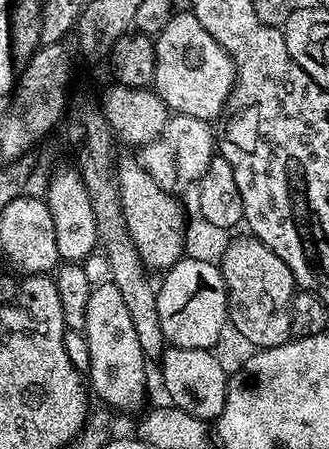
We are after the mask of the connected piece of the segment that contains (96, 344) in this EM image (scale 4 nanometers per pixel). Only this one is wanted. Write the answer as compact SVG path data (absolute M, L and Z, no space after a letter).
M109 280L95 285L88 296L88 308L84 308L84 331L88 340L88 386L102 402L107 402L114 410L143 409L142 401L146 398L146 353L140 348L140 339L136 337L136 328L132 325L132 316L128 316L128 308L124 305L124 296L120 296L120 288Z

